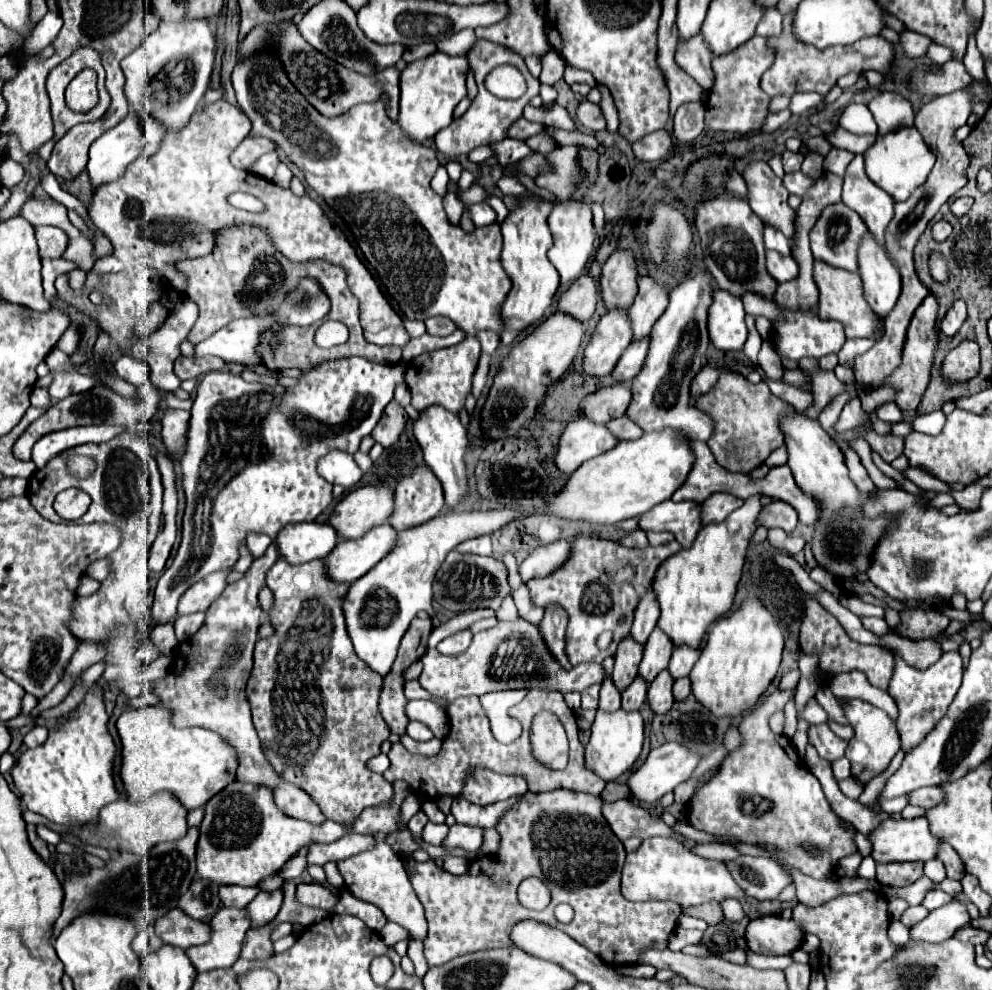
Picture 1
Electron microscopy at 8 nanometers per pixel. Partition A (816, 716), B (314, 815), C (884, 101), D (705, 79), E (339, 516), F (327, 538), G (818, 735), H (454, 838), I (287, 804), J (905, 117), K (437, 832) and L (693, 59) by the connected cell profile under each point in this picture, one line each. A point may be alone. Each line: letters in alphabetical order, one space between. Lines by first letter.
A
B I
C J
D L
E
F
G
H
K

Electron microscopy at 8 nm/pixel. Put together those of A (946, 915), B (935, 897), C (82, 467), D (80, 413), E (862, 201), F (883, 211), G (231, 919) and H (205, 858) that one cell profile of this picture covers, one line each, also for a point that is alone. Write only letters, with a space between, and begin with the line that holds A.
A
B
C
D
E F
G
H

